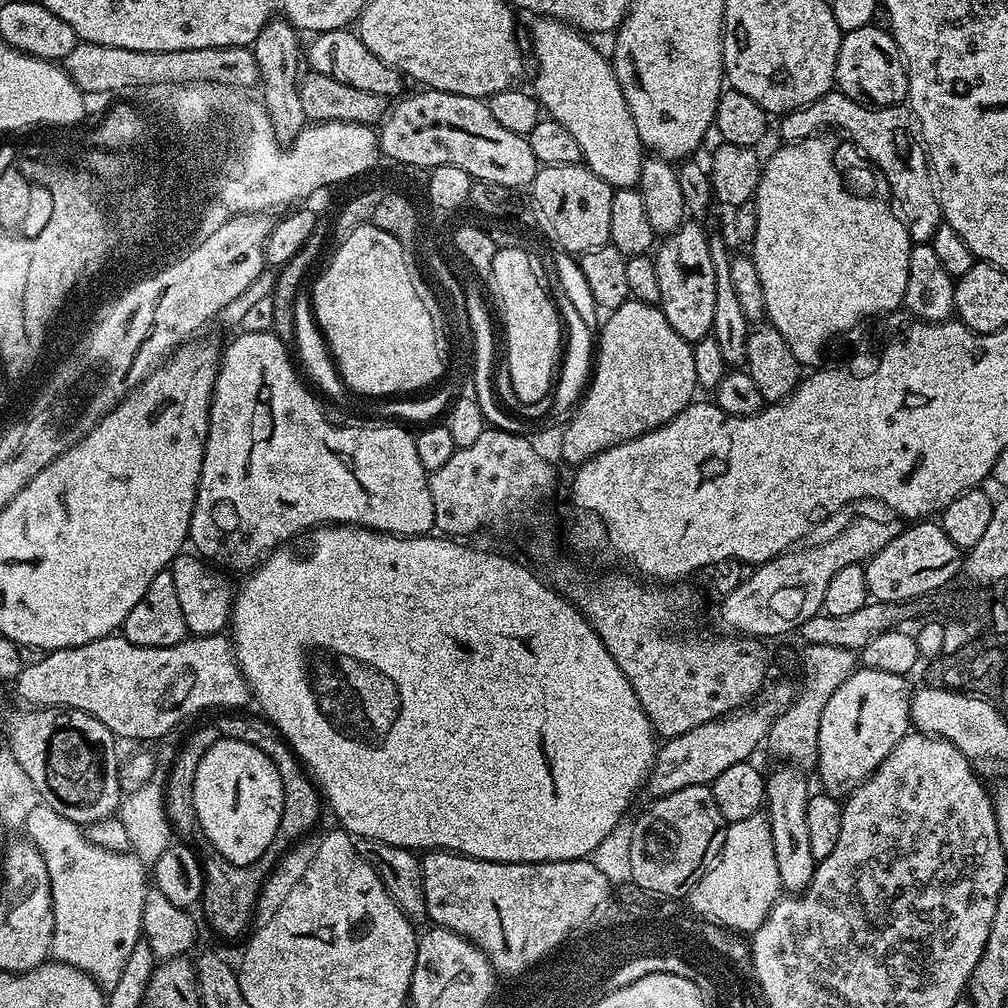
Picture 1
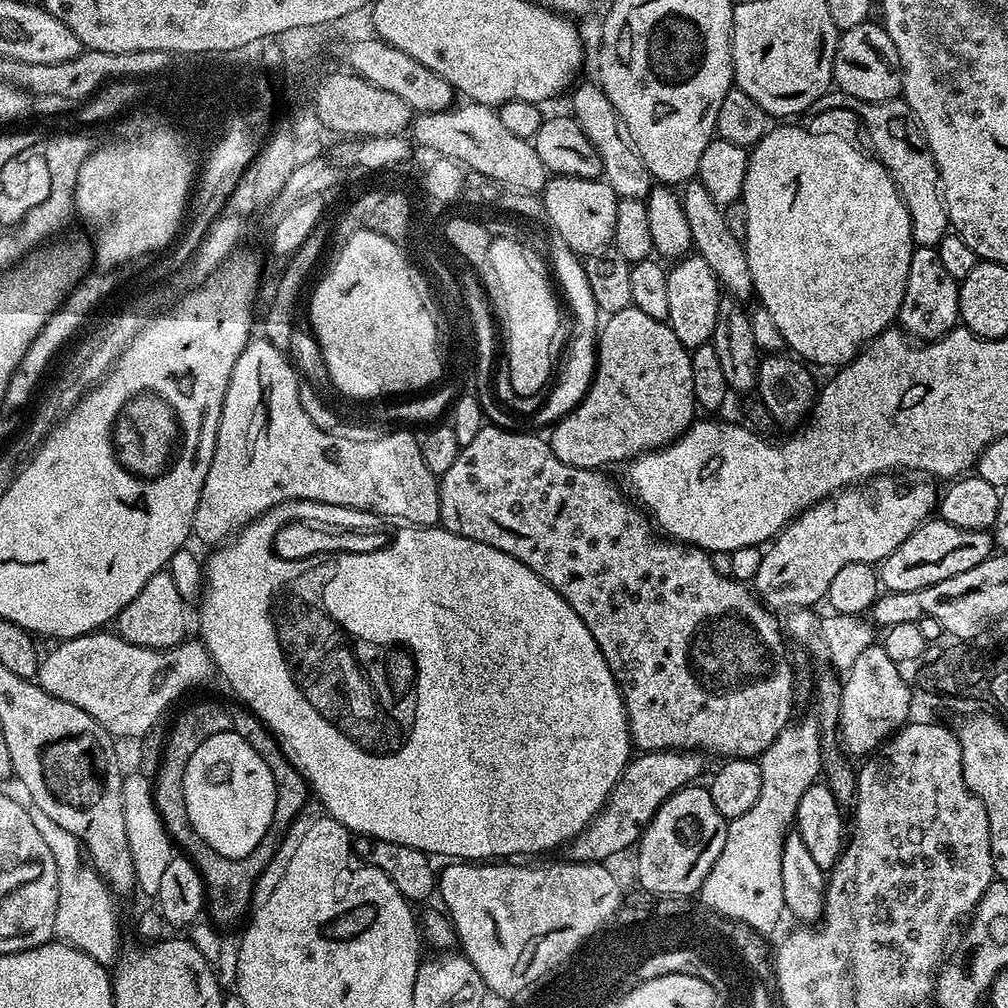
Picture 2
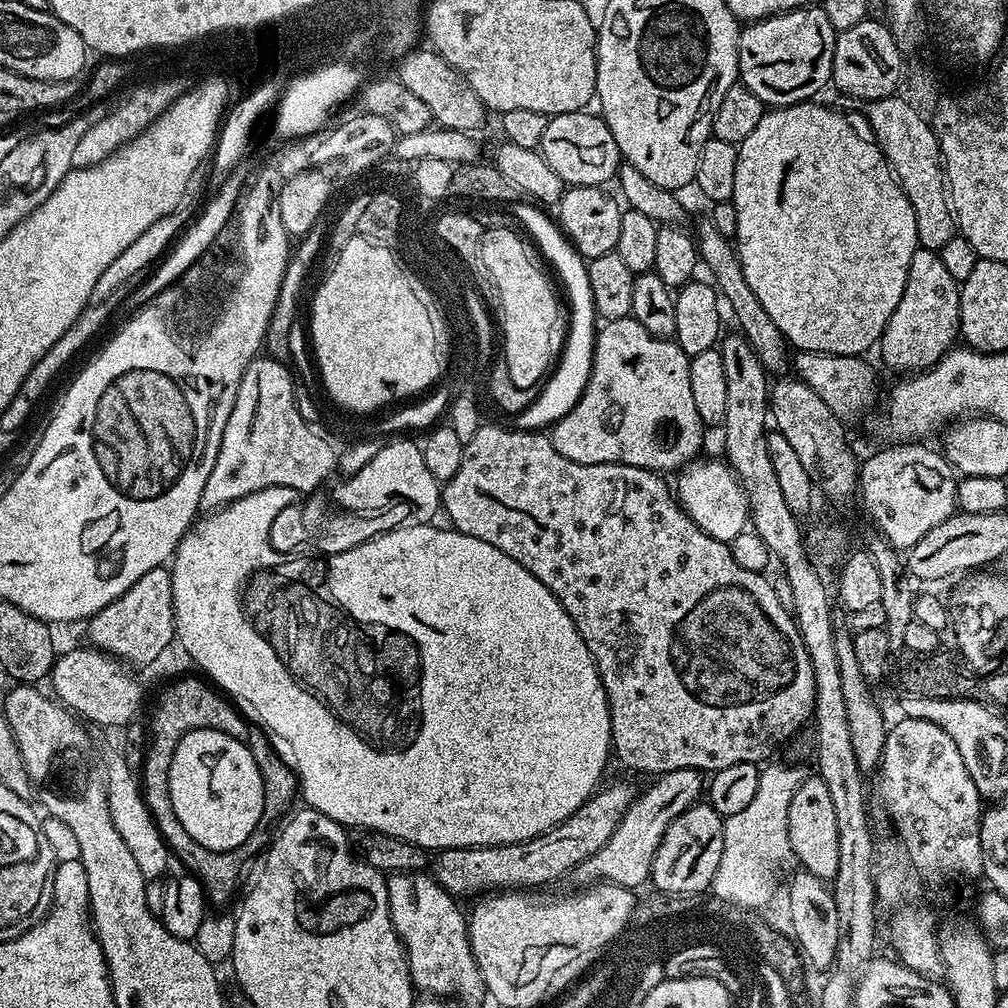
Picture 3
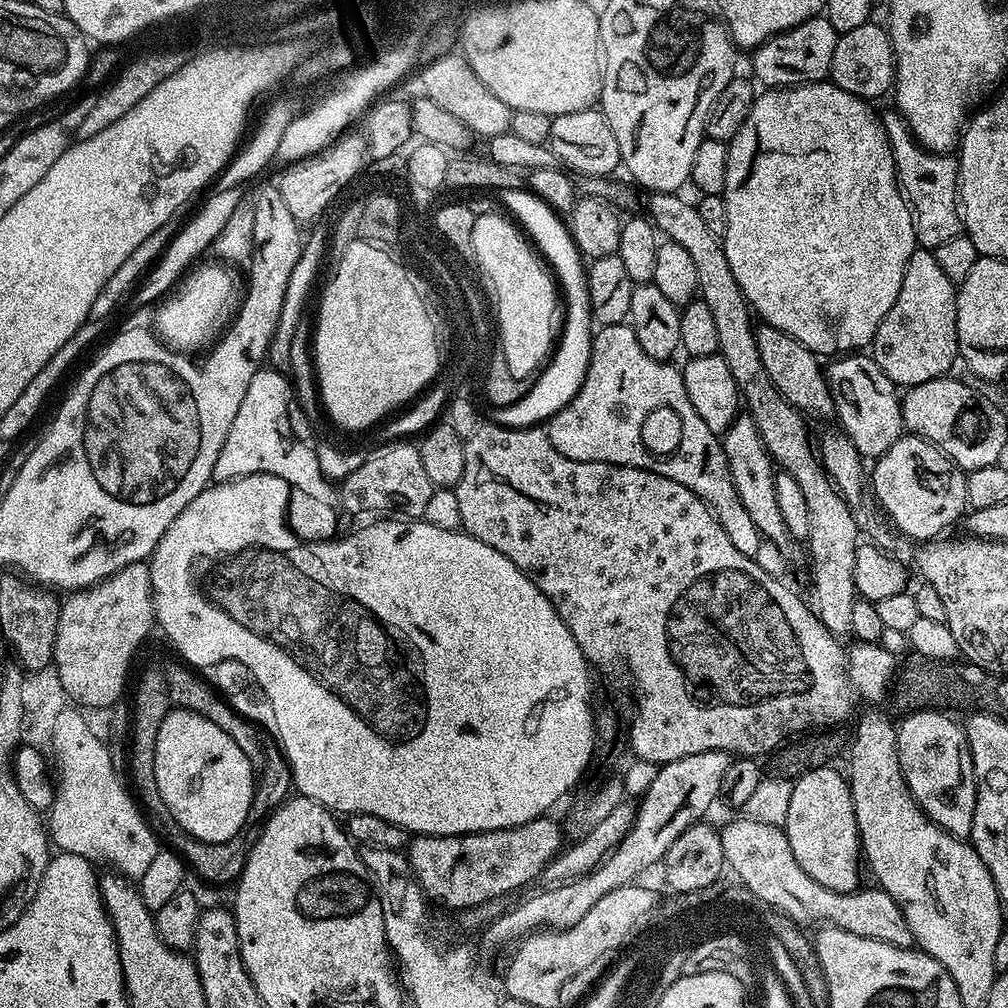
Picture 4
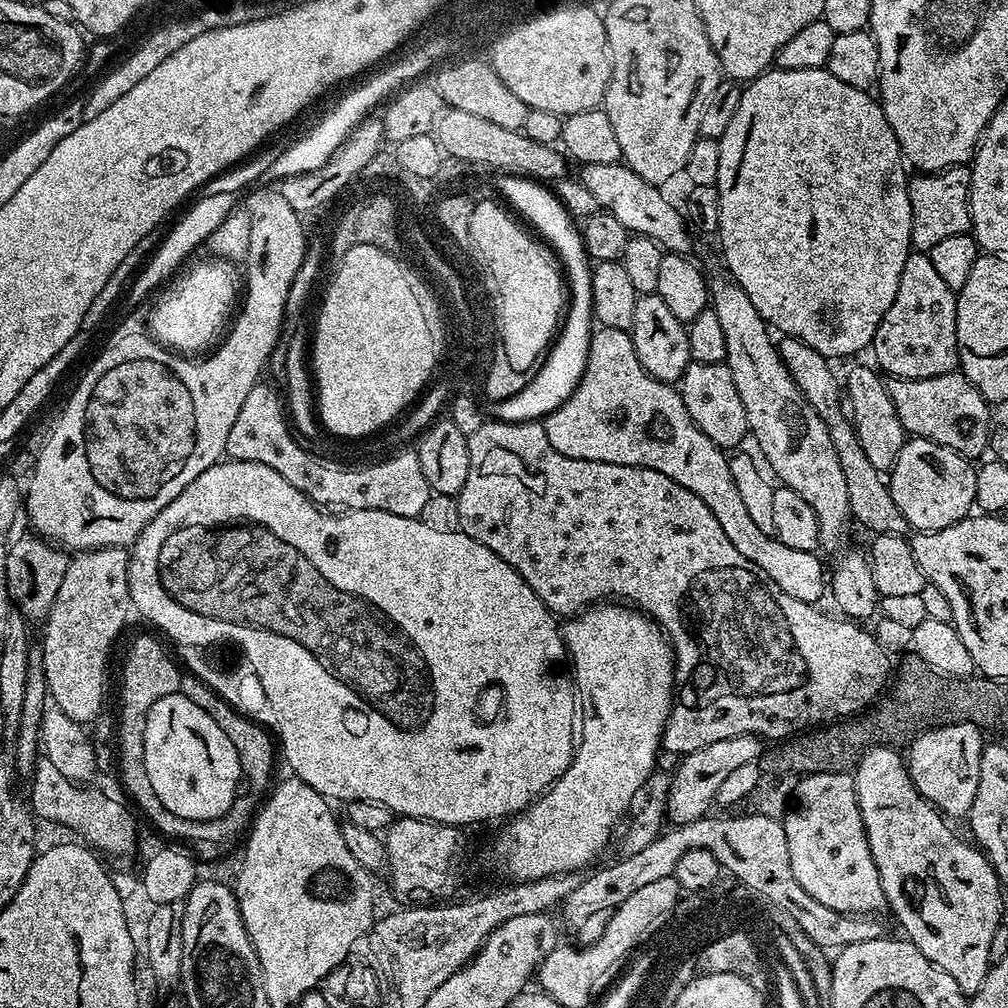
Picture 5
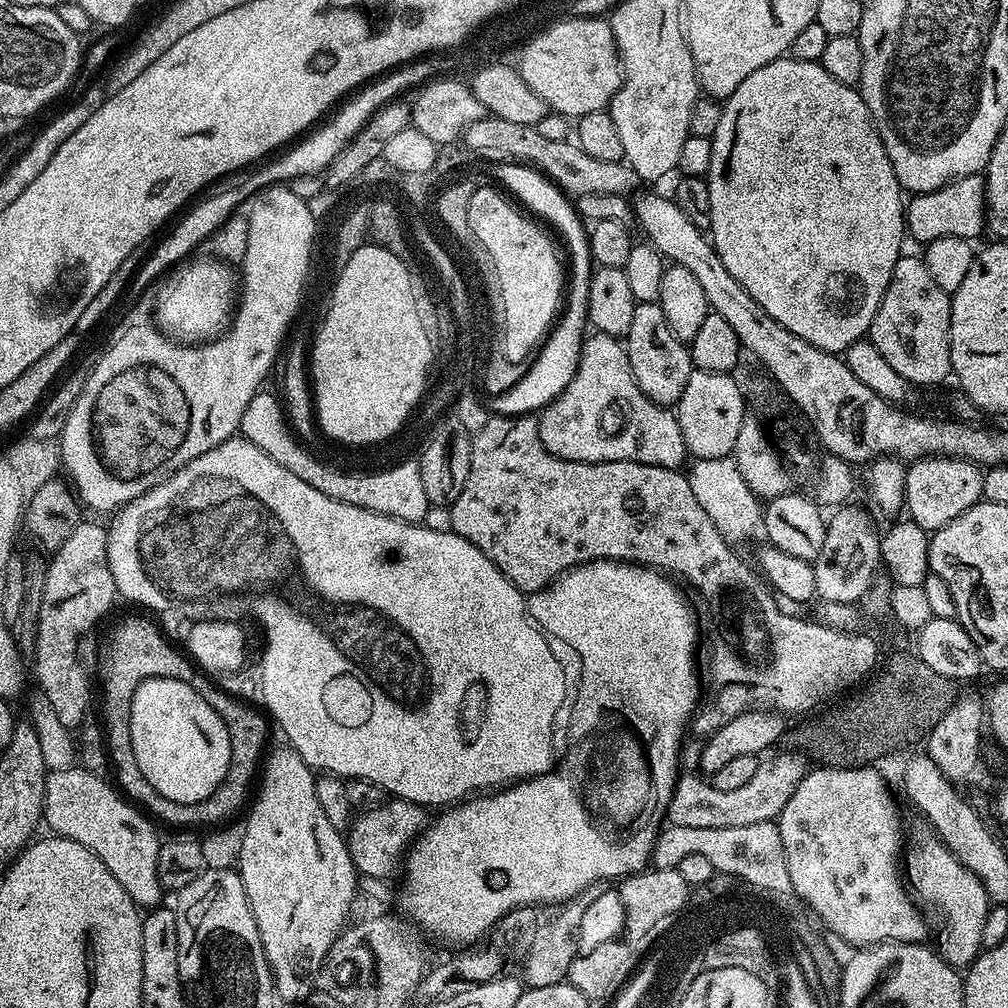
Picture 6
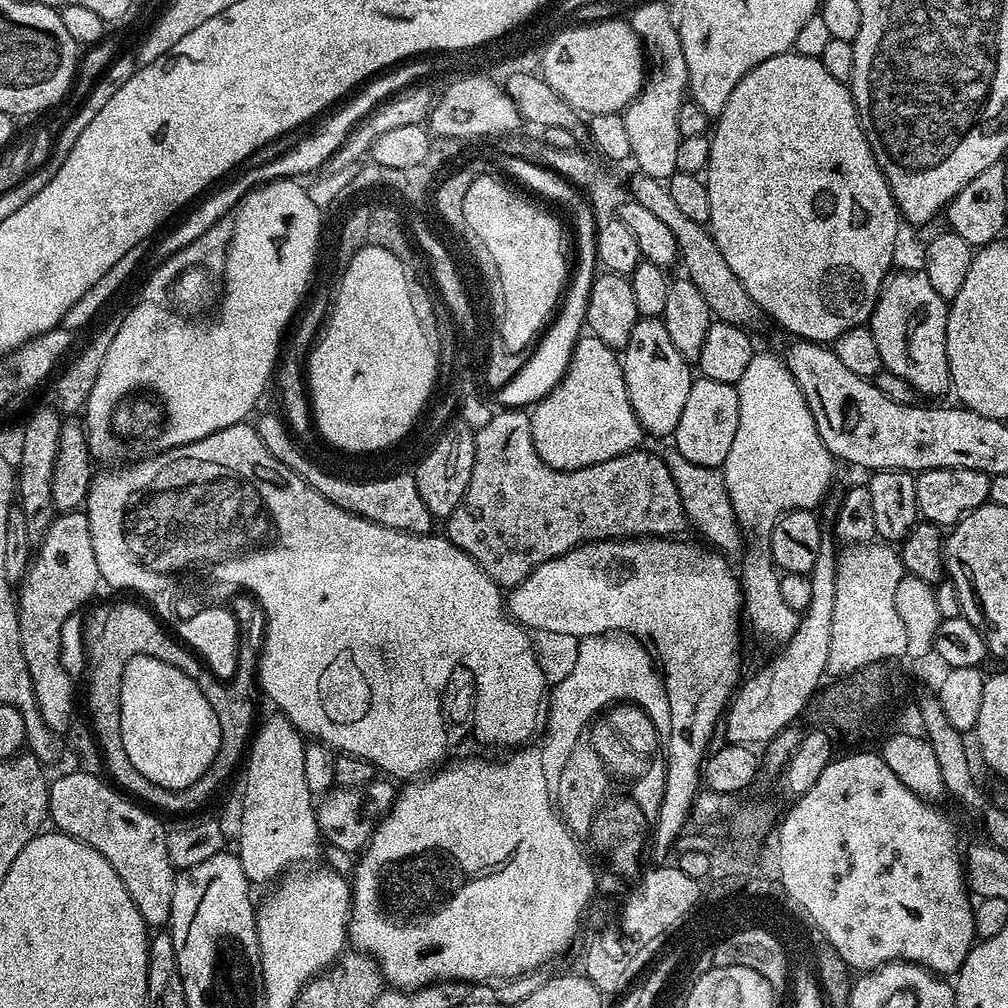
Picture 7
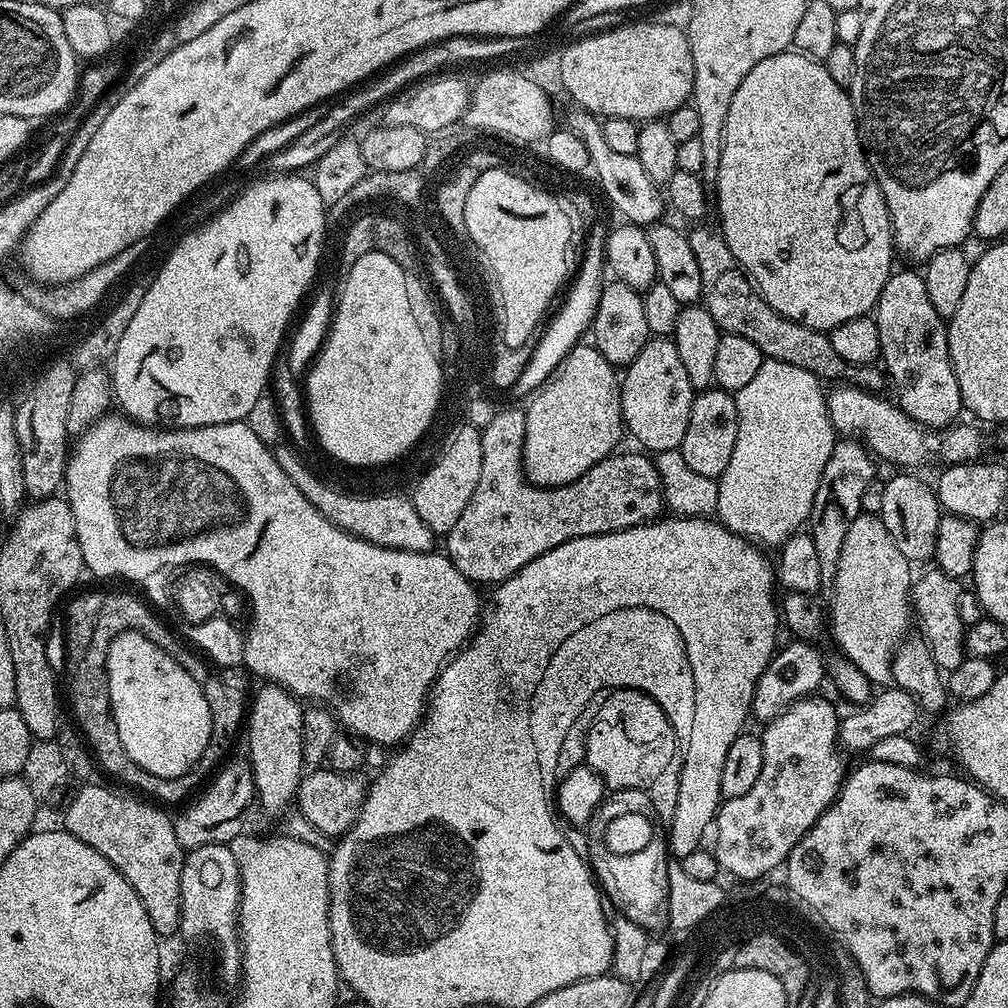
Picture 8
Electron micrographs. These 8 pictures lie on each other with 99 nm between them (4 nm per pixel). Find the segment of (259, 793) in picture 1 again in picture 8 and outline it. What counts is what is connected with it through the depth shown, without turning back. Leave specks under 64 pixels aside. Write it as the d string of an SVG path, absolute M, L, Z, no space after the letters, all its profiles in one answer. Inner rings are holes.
M125 630L109 642L106 670L114 726L118 726L118 738L122 738L126 754L130 754L142 770L150 770L150 774L158 774L158 778L163 780L187 777L190 769L202 758L212 733L210 706L204 697L202 684L140 630Z

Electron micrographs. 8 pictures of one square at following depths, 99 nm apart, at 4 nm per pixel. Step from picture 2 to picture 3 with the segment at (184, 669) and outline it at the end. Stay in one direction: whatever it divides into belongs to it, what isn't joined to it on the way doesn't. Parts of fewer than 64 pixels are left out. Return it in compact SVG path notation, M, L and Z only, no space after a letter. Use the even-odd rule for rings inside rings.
M83 647L72 648L69 652L61 651L57 655L50 673L53 688L51 691L55 699L65 708L79 714L85 721L93 720L94 723L100 724L101 729L127 726L137 719L136 711L139 710L140 699L144 696L139 682L132 677L133 669L125 661L118 660L107 652L101 652L98 648Z

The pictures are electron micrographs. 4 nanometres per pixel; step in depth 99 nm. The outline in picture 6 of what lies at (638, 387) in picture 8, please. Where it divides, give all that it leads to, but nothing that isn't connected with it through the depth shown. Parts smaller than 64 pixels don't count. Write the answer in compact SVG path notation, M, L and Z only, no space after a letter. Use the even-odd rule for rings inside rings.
M637 303L626 337L626 347L632 373L640 389L656 404L675 405L682 390L686 390L686 382L694 371L692 354L689 345L678 339L674 330L670 330L666 314L662 314L659 303Z

